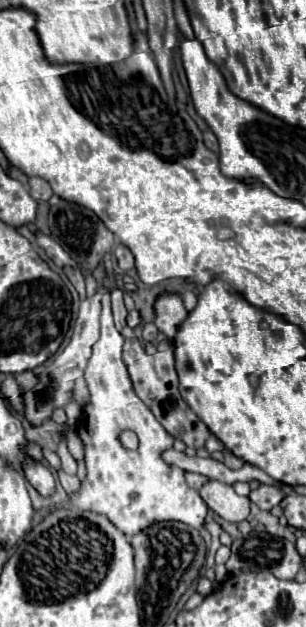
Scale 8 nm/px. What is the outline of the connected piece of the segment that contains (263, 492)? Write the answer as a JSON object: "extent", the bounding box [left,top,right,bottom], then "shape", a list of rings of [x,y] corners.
{"extent":[248,484,284,510],"shape":[[[260,484],[256,490],[250,492],[248,496],[254,504],[258,504],[262,510],[270,510],[274,506],[280,504],[280,500],[284,498],[284,494],[276,488],[276,486],[266,486],[266,484]]]}

